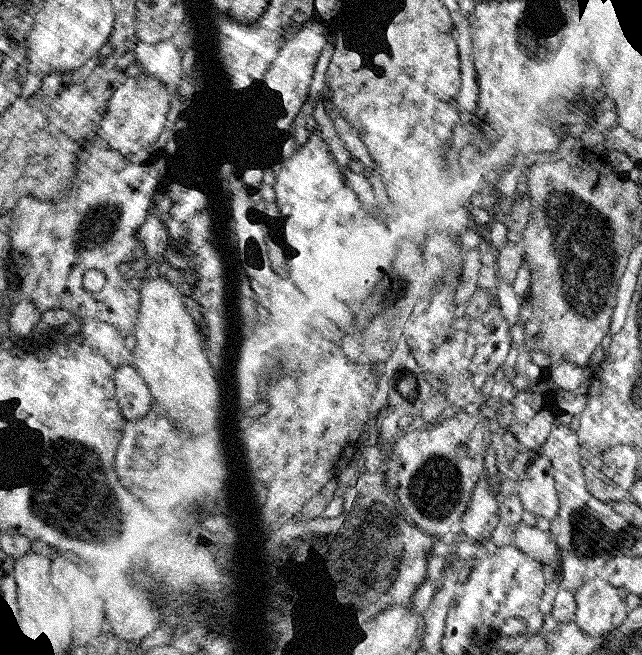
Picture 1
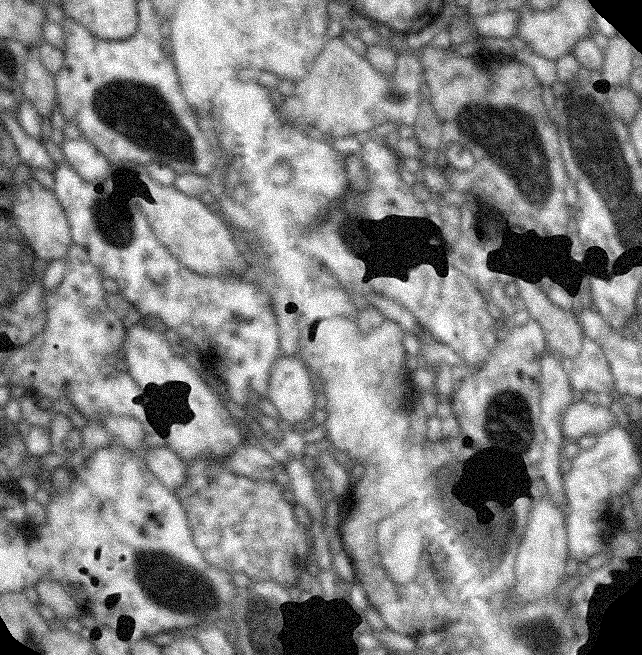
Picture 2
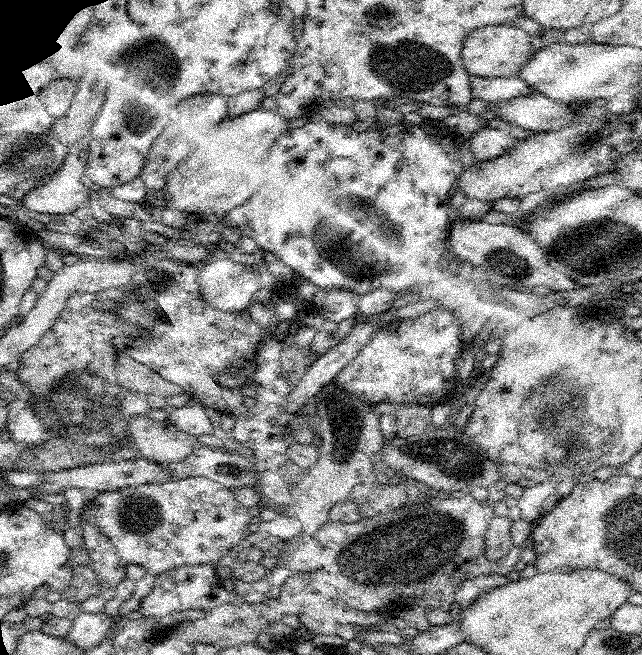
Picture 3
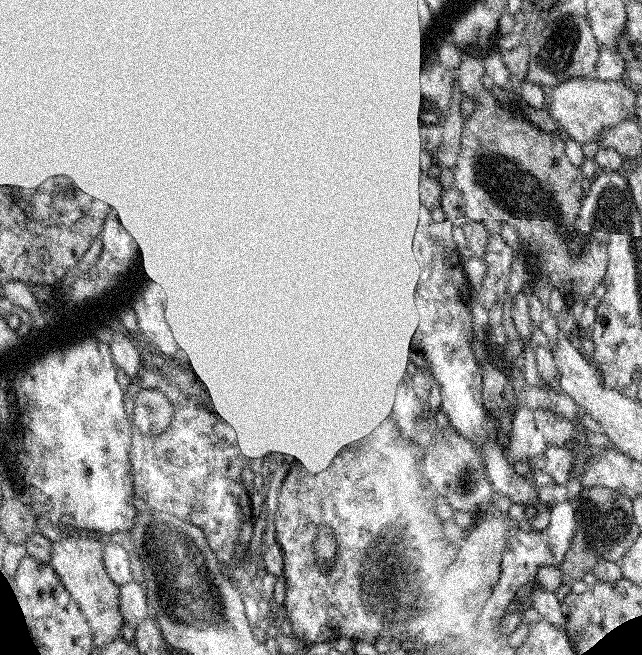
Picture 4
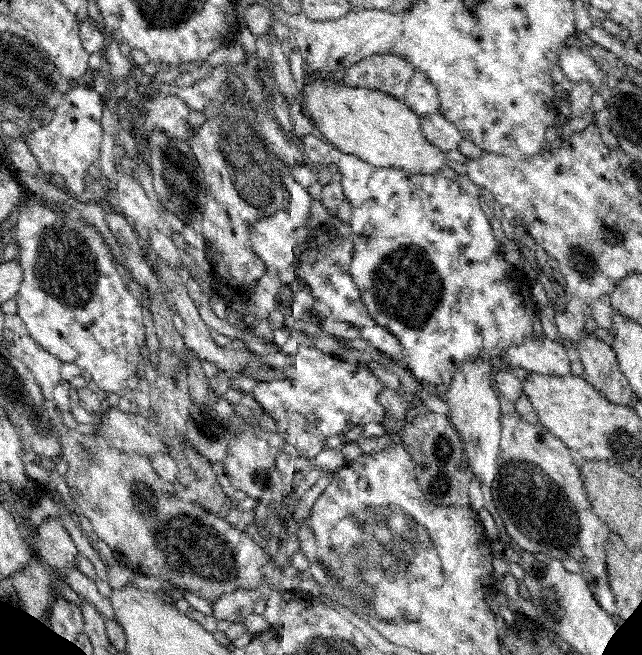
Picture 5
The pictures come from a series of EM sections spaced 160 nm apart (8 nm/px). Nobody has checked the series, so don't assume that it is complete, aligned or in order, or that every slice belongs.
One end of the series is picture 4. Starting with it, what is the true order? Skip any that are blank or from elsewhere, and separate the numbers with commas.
4, 2, 1, 3, 5

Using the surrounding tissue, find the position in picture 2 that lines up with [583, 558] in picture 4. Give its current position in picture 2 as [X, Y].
[639, 458]

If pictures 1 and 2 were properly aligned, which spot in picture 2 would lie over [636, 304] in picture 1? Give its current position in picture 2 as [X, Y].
[581, 168]

